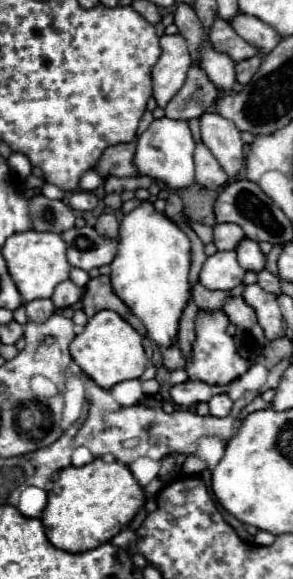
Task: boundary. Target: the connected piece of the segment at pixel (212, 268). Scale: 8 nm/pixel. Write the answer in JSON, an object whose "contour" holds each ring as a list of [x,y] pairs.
{"contour":[[[217,251],[203,263],[199,283],[207,289],[231,291],[233,287],[243,283],[243,275],[245,269],[239,267],[235,251]]]}

